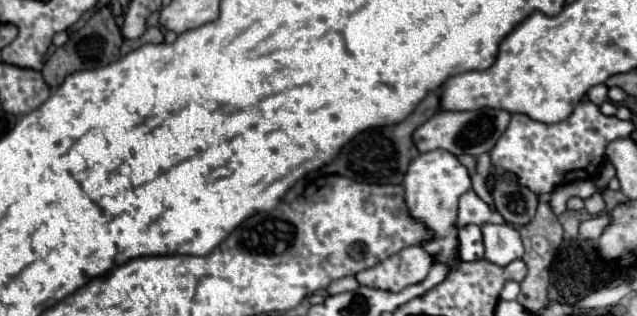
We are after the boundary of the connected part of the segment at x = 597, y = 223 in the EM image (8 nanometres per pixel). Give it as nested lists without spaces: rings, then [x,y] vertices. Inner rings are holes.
[[[602,213],[590,221],[584,221],[580,225],[580,237],[582,239],[598,239],[602,235],[602,231],[612,223],[612,217],[608,213]]]

